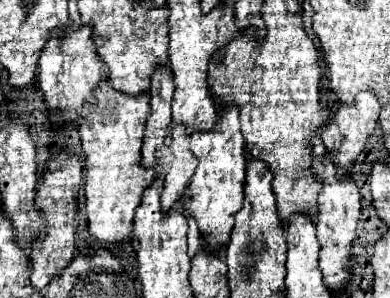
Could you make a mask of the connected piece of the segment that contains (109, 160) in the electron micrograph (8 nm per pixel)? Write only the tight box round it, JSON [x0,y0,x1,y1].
[79,81,155,243]

